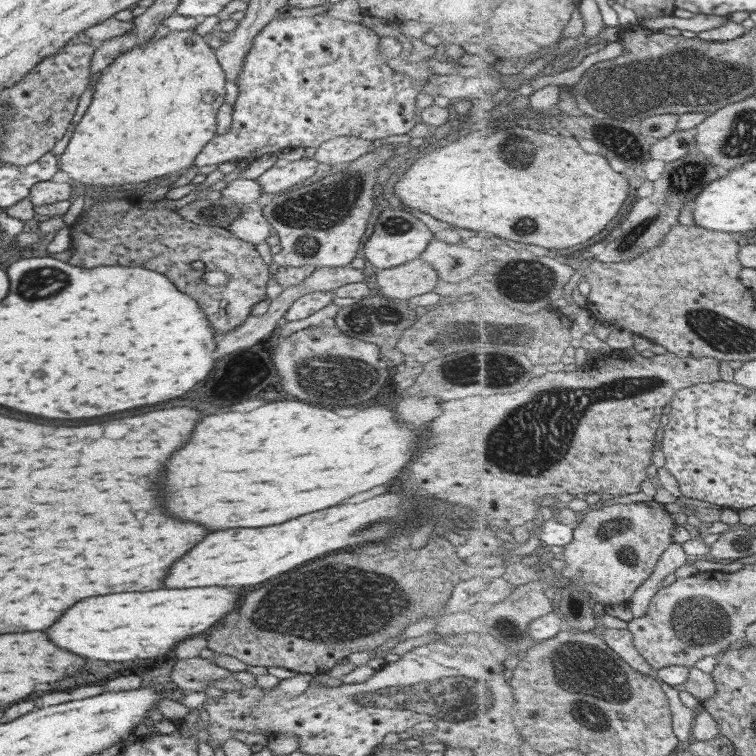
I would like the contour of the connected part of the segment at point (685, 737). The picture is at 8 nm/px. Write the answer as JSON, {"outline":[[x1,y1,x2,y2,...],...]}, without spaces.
{"outline":[[667,683,662,684,661,688,663,688,669,697,674,718,674,731,679,738,681,748,689,746,693,741,692,730,694,729,697,716,693,714,691,708,687,708,687,706,681,702,681,694,679,694,679,690,675,690,673,686]]}

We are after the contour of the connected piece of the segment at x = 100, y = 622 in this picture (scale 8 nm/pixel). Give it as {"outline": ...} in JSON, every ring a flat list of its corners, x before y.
{"outline":[[225,586,203,588,159,588,149,592,121,592,85,598,73,604,49,630,47,638,77,656,97,658,107,662,123,662,137,658,165,656,177,642,187,636,201,634,217,624,222,616,228,616,239,594]]}

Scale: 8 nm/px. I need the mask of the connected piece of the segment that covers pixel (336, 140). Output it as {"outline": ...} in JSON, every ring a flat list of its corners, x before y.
{"outline":[[337,136,322,142,314,152,313,159,321,164,350,163,371,148,371,141,357,136]]}

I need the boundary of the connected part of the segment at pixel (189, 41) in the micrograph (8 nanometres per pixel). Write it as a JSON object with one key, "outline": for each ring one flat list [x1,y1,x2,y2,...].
{"outline":[[186,29,183,31,171,31,165,34,157,41,149,40,143,42,143,47,138,49,129,49,120,53,114,58,106,68,100,73,89,106,81,116,81,119,73,128,73,133,59,156,59,170,67,174,68,182,72,184,81,183,86,186,123,186,123,184,135,184,138,181,145,182,159,178,159,176,167,176,167,174,175,174,188,166,193,165,193,161,199,151,209,142,209,139,215,134,215,113,223,104,223,95,225,91,224,72,221,70,217,62,214,50,207,45,207,42,201,35,195,33,195,30]]}

